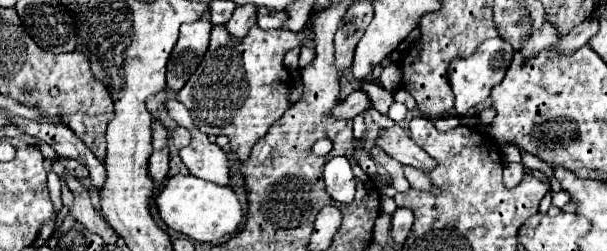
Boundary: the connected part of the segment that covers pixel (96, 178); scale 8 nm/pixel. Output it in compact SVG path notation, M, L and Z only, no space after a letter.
M25 122L25 124L17 124L23 132L35 136L37 140L47 142L49 146L53 146L53 150L63 156L63 158L75 158L77 162L81 162L87 170L89 170L89 178L91 184L95 188L103 188L105 180L107 180L107 172L105 166L93 156L93 152L83 144L81 138L77 138L71 128L63 126L63 124L41 124L41 122Z

